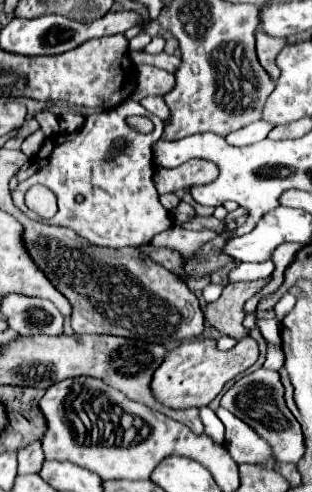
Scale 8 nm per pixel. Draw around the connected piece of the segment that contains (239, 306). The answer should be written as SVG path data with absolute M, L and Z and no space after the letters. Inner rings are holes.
M265 281L227 285L219 301L203 309L205 321L235 341L239 341L241 337L247 337L249 329L243 325L243 317L245 317L243 305L263 287L263 283Z

